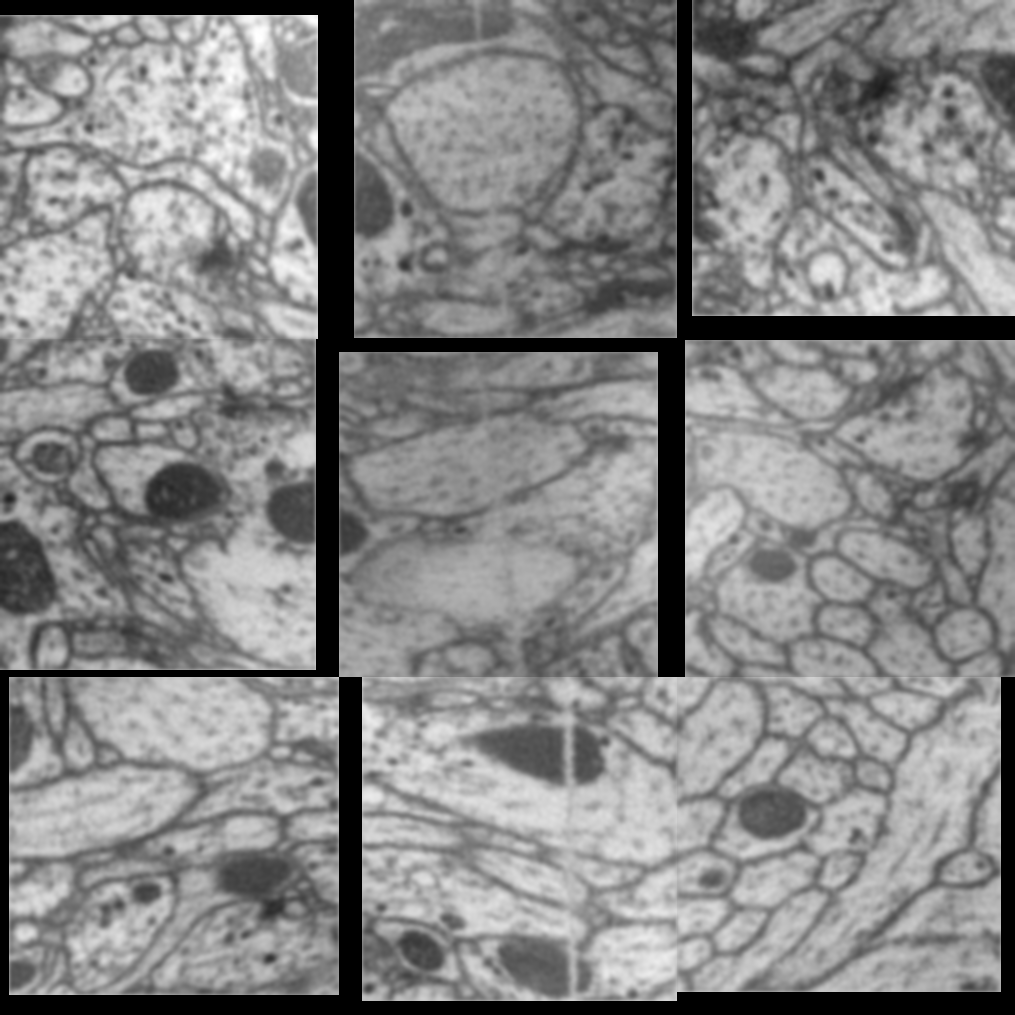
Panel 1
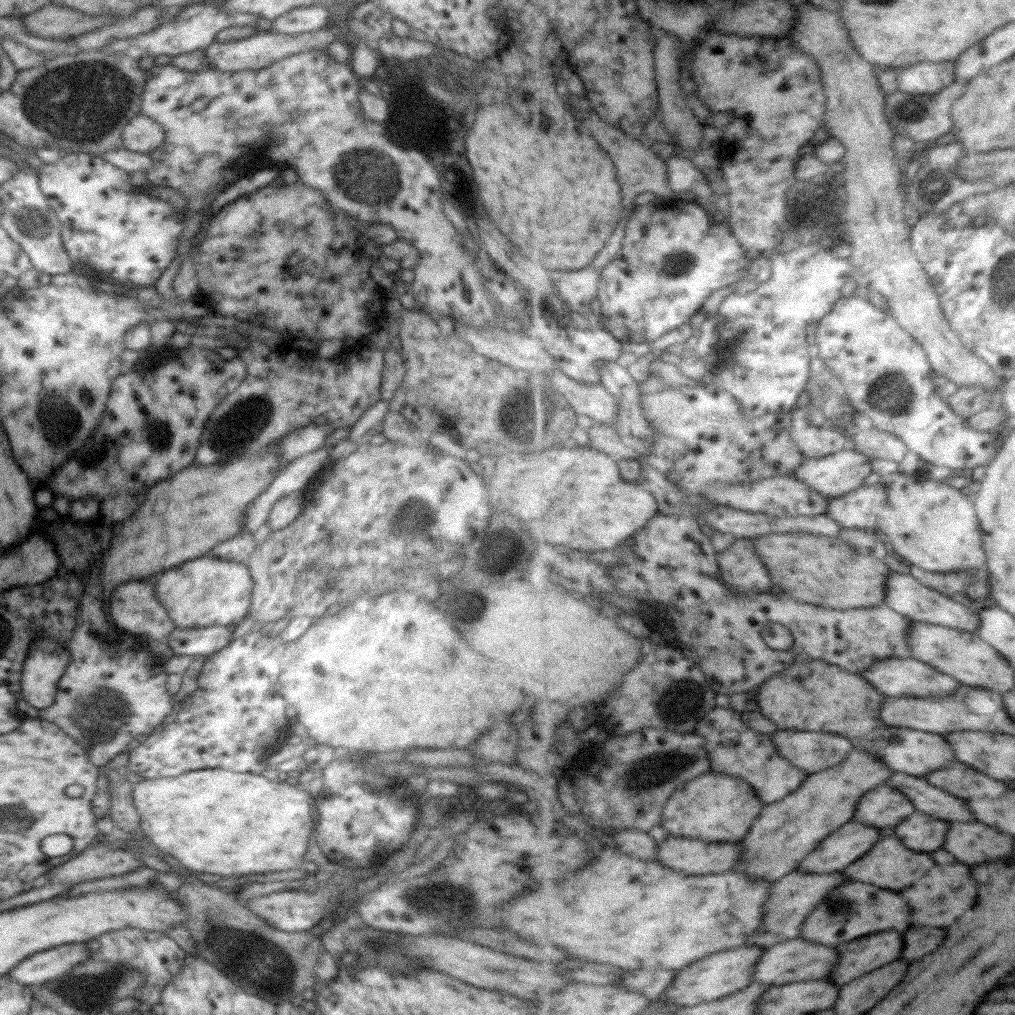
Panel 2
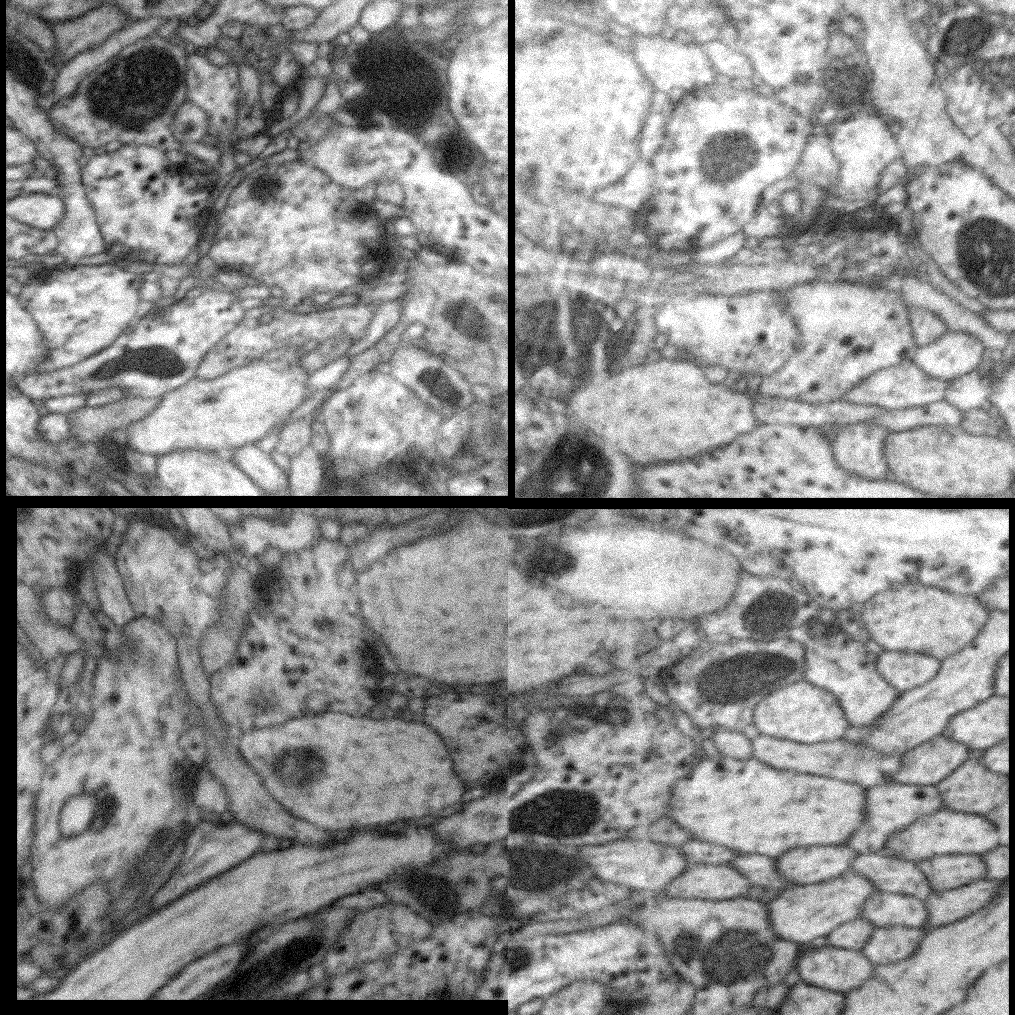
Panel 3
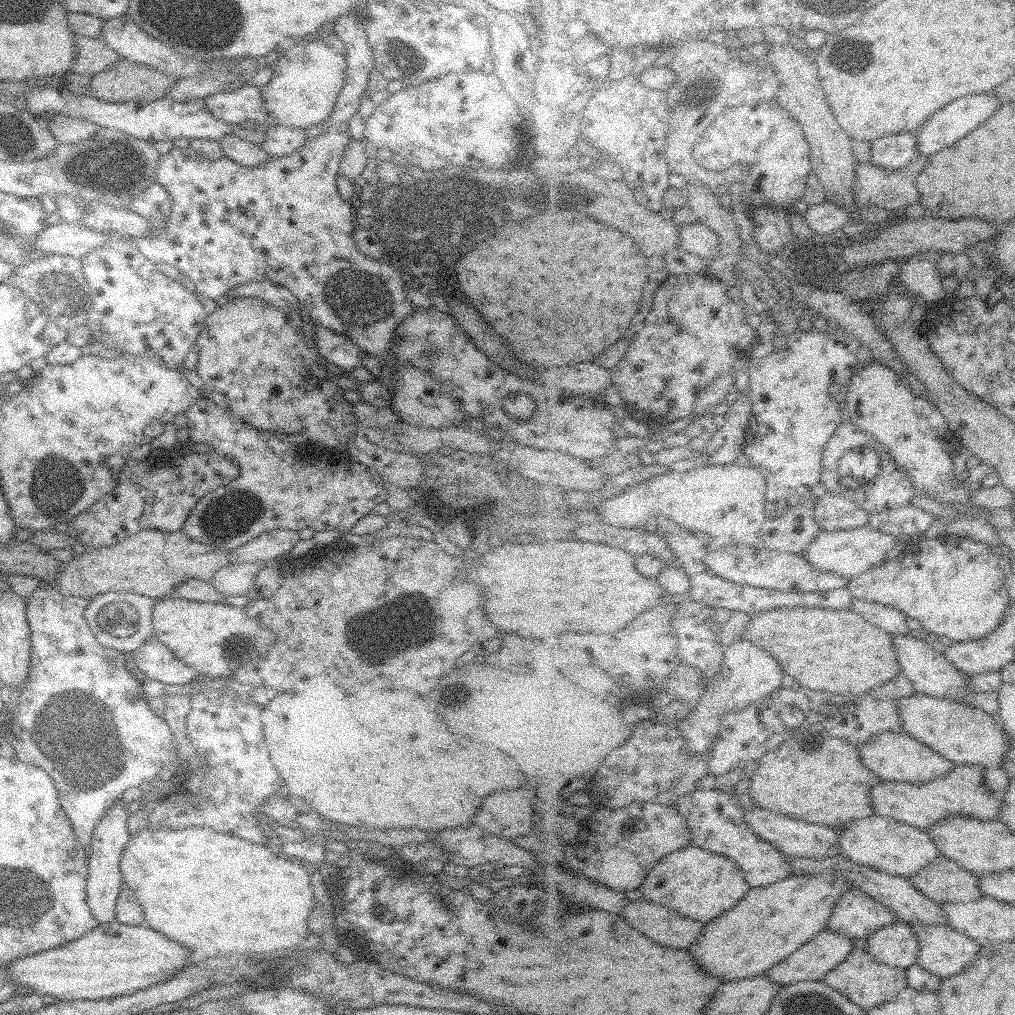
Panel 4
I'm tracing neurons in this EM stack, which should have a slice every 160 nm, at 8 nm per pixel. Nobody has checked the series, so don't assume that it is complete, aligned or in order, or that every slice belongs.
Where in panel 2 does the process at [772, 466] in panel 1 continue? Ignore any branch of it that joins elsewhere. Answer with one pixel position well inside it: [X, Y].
[828, 572]

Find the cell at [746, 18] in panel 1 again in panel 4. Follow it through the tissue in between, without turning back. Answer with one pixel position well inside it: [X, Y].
[825, 219]

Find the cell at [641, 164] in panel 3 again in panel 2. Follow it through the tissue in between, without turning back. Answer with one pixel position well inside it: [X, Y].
[575, 291]

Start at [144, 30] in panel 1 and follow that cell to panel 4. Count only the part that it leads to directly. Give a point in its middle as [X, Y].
[250, 155]

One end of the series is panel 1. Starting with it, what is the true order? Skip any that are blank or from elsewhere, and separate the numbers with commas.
1, 4, 2, 3

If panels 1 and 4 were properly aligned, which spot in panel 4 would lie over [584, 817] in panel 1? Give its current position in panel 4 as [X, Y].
[567, 991]

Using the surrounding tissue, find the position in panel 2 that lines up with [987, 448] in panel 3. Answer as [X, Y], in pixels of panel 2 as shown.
[882, 562]

